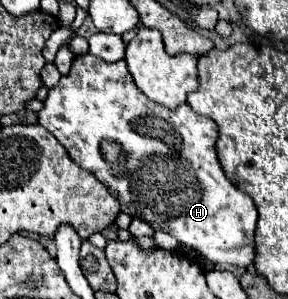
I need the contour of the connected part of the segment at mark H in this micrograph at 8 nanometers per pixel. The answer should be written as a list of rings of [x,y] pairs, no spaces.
[[[91,54],[75,56],[69,74],[61,76],[59,84],[51,88],[43,100],[37,120],[59,140],[75,164],[79,164],[83,170],[89,170],[103,186],[109,188],[113,196],[117,196],[123,212],[143,214],[145,222],[169,232],[183,246],[195,248],[215,264],[225,262],[245,268],[253,264],[257,208],[251,196],[239,192],[239,188],[235,188],[223,176],[223,168],[215,156],[217,124],[211,118],[195,114],[189,104],[169,110],[149,100],[135,86],[125,60],[109,64]]]

